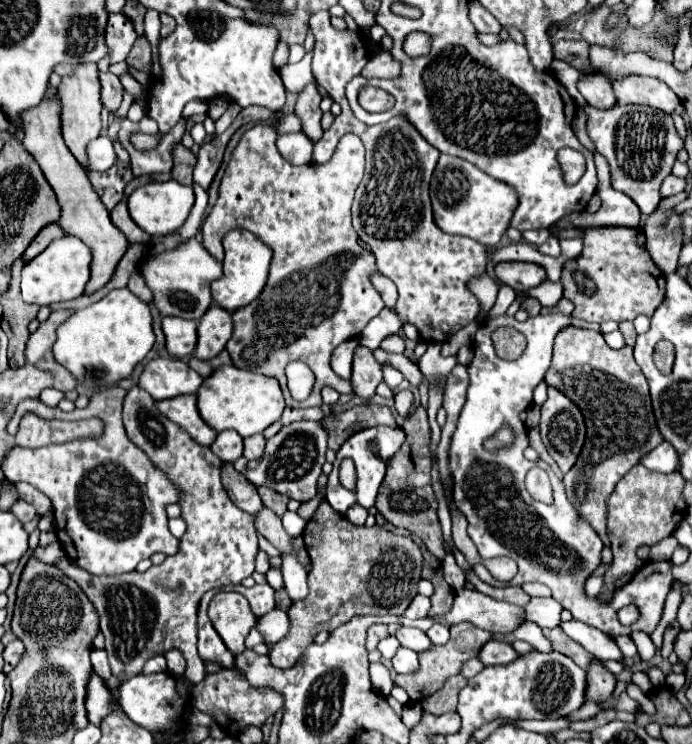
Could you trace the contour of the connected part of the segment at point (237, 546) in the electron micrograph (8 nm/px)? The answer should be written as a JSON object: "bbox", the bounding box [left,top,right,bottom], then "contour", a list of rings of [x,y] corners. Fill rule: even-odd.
{"bbox":[54,385,258,683],"contour":[[[138,385],[126,393],[122,417],[130,441],[182,489],[180,507],[188,529],[180,539],[180,551],[166,557],[158,567],[150,567],[146,573],[132,571],[112,577],[90,575],[70,557],[62,557],[54,565],[72,577],[88,599],[92,599],[100,615],[100,629],[106,637],[106,653],[114,675],[126,681],[138,675],[150,657],[178,647],[188,663],[184,673],[186,679],[200,683],[206,671],[197,650],[198,603],[206,591],[242,583],[242,579],[252,575],[258,551],[254,517],[240,511],[230,501],[220,479],[222,461],[210,451],[210,447],[194,443],[182,427],[166,419],[158,411],[156,401]]]}

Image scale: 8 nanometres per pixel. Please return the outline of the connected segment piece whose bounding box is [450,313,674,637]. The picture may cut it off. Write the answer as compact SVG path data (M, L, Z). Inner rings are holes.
M504 313L484 321L480 329L476 331L474 359L468 365L468 373L470 373L468 399L460 413L458 427L450 445L454 501L458 509L464 513L464 517L468 519L468 535L476 543L482 559L506 555L518 563L518 573L510 583L494 581L484 565L476 565L474 571L484 583L494 587L522 585L526 581L544 583L550 587L552 597L564 609L568 609L576 621L588 623L608 633L610 637L630 635L632 631L644 631L650 635L662 617L664 599L674 583L672 563L666 560L646 563L628 585L624 585L612 595L612 601L608 603L600 603L596 597L588 597L584 591L584 585L586 585L586 579L592 575L592 571L600 565L602 541L596 535L596 531L592 531L592 527L584 523L580 513L572 509L572 503L568 501L564 493L564 483L556 479L550 467L536 465L524 457L524 449L530 445L530 439L528 439L528 429L524 421L520 419L520 413L526 411L528 405L532 403L532 391L544 379L544 373L550 367L554 337L558 335L560 329L568 327L568 319L570 319L568 315L550 313L550 315L528 317L524 323L520 323L514 317L508 317ZM502 325L516 327L528 339L528 347L518 361L504 361L494 351L490 335L494 329ZM502 423L508 423L516 429L518 433L516 445L510 449L504 449L502 453L484 451L482 449L484 439L494 435L498 427L502 427ZM532 467L540 467L550 475L552 489L554 489L552 505L534 501L530 493L526 491L524 477ZM628 603L634 603L642 613L632 627L620 625L616 617L616 611Z

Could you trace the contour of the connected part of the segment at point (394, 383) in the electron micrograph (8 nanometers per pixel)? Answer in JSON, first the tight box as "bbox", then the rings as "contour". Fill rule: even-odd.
{"bbox":[383,365,404,390],"contour":[[[385,365],[383,367],[383,379],[392,390],[395,390],[402,383],[404,377],[398,370]]]}

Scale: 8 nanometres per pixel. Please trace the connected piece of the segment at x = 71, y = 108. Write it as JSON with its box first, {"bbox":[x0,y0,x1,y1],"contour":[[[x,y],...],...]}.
{"bbox":[58,63,102,169],"contour":[[[94,63],[88,65],[78,65],[76,73],[72,77],[64,77],[60,87],[58,87],[64,111],[62,111],[62,135],[66,141],[66,147],[70,153],[78,159],[80,165],[88,169],[86,161],[86,145],[100,135],[102,121],[100,121],[100,81],[98,81],[98,67]]]}

